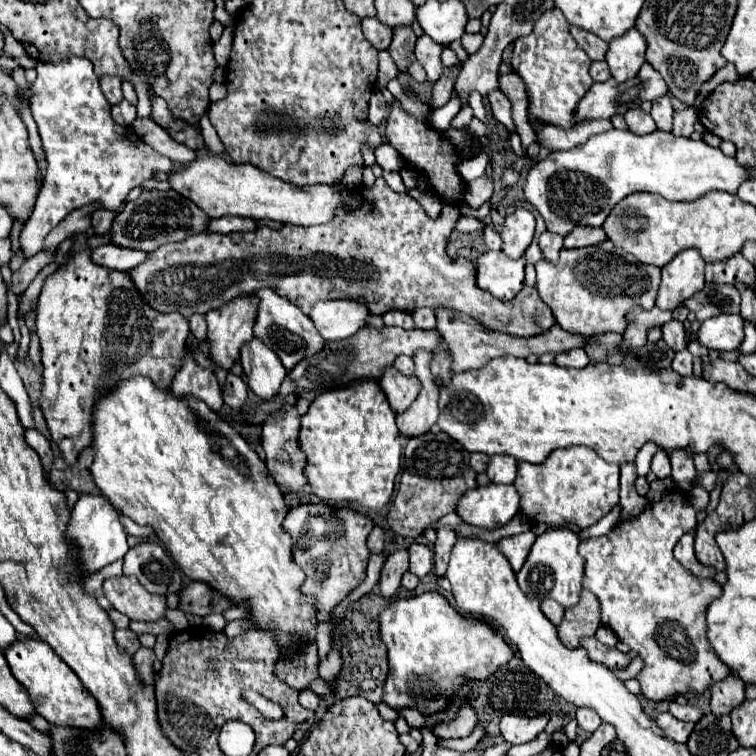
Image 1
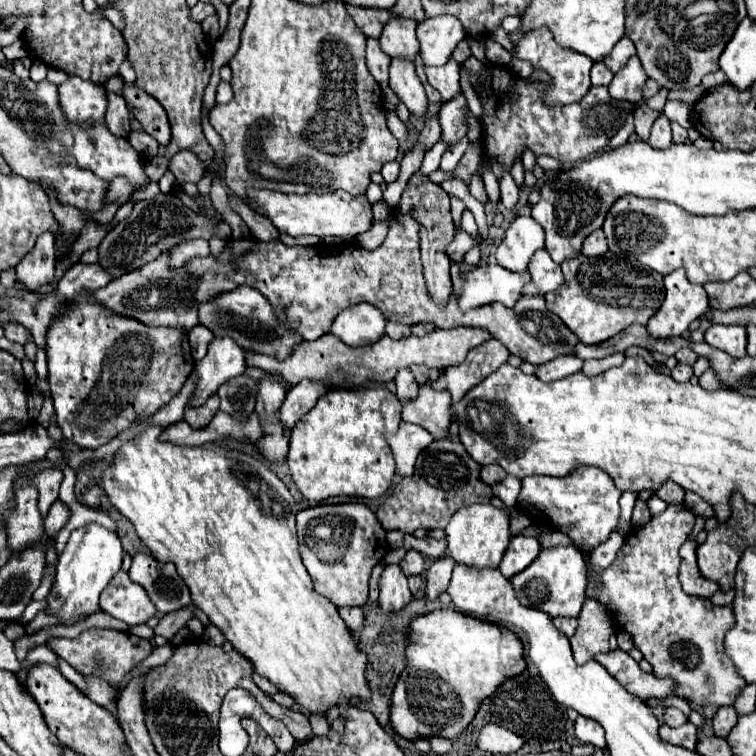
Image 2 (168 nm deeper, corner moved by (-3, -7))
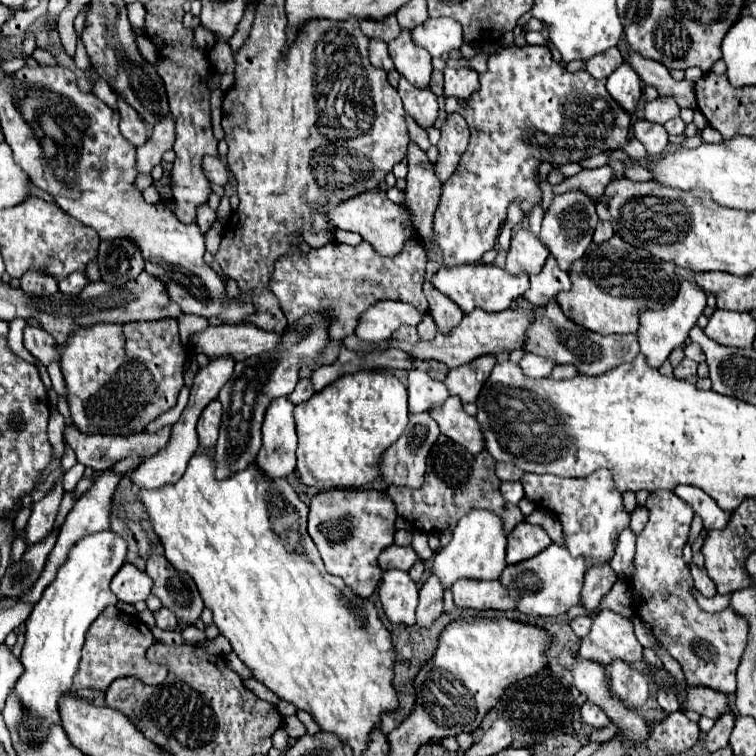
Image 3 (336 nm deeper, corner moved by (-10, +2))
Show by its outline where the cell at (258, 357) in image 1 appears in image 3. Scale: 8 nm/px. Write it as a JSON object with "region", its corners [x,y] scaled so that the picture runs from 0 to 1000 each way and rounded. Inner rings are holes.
{"region":[[[366,525],[351,544],[348,557],[348,591],[340,602],[340,615],[351,620],[356,631],[380,631],[390,623],[390,594],[393,594],[393,573],[390,573],[390,554],[388,554],[388,533],[380,525]]]}

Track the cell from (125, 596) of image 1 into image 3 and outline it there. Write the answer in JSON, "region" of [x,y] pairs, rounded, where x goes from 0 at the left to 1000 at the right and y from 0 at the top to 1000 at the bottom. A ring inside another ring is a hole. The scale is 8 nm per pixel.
{"region":[[[165,745],[147,769],[147,782],[157,790],[157,795],[173,800],[194,795],[194,790],[200,787],[200,776],[200,763],[192,755],[181,753],[176,745]]]}

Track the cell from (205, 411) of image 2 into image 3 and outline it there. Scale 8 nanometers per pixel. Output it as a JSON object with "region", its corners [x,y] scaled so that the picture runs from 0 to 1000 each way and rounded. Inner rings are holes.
{"region":[[[282,528],[266,546],[263,560],[261,560],[261,575],[263,586],[269,591],[282,591],[287,586],[290,575],[290,560],[292,560],[292,533]]]}

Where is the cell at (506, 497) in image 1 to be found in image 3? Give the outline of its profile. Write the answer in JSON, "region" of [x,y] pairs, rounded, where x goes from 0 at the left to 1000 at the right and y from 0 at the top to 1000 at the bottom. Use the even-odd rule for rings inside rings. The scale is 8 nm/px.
{"region":[[[623,673],[612,681],[599,700],[599,713],[589,721],[573,739],[573,758],[583,766],[586,776],[594,779],[599,769],[610,763],[620,766],[657,766],[668,753],[668,726],[671,726],[671,705],[665,697],[665,687],[644,673]]]}

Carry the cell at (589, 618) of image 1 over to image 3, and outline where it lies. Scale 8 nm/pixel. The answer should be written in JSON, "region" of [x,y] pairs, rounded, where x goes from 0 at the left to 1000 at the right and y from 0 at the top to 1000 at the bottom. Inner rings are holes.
{"region":[[[798,806],[787,813],[782,835],[769,845],[766,866],[782,874],[798,874],[806,880],[813,869],[824,874],[848,874],[851,856],[837,837],[837,824],[808,806]]]}

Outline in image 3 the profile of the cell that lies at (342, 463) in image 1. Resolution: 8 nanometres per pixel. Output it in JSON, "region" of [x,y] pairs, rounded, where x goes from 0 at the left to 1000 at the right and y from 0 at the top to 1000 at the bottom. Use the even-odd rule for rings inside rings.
{"region":[[[475,491],[467,496],[454,496],[448,504],[433,509],[433,515],[417,520],[409,530],[390,536],[390,560],[396,575],[393,591],[393,623],[398,639],[417,644],[422,649],[443,644],[480,644],[504,631],[501,612],[507,599],[533,575],[541,560],[538,544],[538,515],[517,493],[504,491]]]}

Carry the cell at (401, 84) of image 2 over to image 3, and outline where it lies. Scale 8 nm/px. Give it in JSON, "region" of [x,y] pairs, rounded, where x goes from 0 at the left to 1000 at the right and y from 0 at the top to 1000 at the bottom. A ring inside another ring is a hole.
{"region":[[[536,102],[528,104],[525,115],[538,152],[544,152],[557,168],[573,165],[578,157],[578,128],[567,115],[549,115]]]}

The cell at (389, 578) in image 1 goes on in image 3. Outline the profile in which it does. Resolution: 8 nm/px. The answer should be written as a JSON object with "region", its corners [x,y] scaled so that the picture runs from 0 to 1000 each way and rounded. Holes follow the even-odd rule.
{"region":[[[512,753],[507,758],[507,769],[501,776],[501,792],[517,824],[533,824],[533,827],[549,824],[549,806],[554,790],[552,790],[552,774],[538,755]]]}

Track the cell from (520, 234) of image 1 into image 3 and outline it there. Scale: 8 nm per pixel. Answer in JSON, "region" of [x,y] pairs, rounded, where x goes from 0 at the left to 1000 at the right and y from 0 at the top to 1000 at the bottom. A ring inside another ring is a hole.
{"region":[[[684,303],[676,327],[671,332],[671,351],[673,361],[684,364],[689,358],[697,358],[700,364],[713,361],[718,356],[721,343],[726,337],[726,329],[716,321],[716,316],[702,303]]]}

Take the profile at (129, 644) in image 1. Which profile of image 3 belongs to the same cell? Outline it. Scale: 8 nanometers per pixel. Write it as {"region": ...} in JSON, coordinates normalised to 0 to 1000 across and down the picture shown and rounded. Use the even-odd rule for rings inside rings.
{"region":[[[142,803],[118,829],[112,853],[110,853],[110,869],[104,877],[104,885],[97,896],[97,909],[99,911],[134,911],[139,914],[152,898],[179,893],[189,898],[194,906],[208,906],[216,903],[221,896],[221,882],[218,888],[197,888],[197,874],[192,872],[192,861],[205,851],[202,837],[197,829],[179,813],[163,813],[152,803]]]}

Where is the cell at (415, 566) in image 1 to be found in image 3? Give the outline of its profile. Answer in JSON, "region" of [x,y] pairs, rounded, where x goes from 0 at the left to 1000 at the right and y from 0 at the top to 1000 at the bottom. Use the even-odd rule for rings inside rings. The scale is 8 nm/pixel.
{"region":[[[517,721],[512,729],[507,729],[501,734],[501,747],[504,753],[533,753],[541,755],[549,745],[554,742],[552,729],[541,721],[541,724],[528,724],[528,721]]]}

